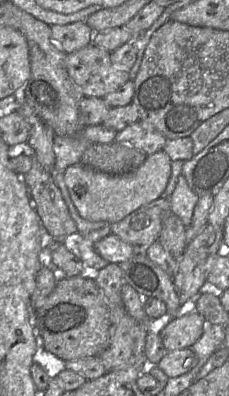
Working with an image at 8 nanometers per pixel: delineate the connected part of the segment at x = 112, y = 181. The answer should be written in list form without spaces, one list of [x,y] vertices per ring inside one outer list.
[[[162,149],[147,155],[143,164],[134,171],[122,175],[109,175],[81,163],[67,167],[63,173],[71,200],[81,217],[93,222],[112,224],[139,207],[164,196],[171,176],[171,159]]]

